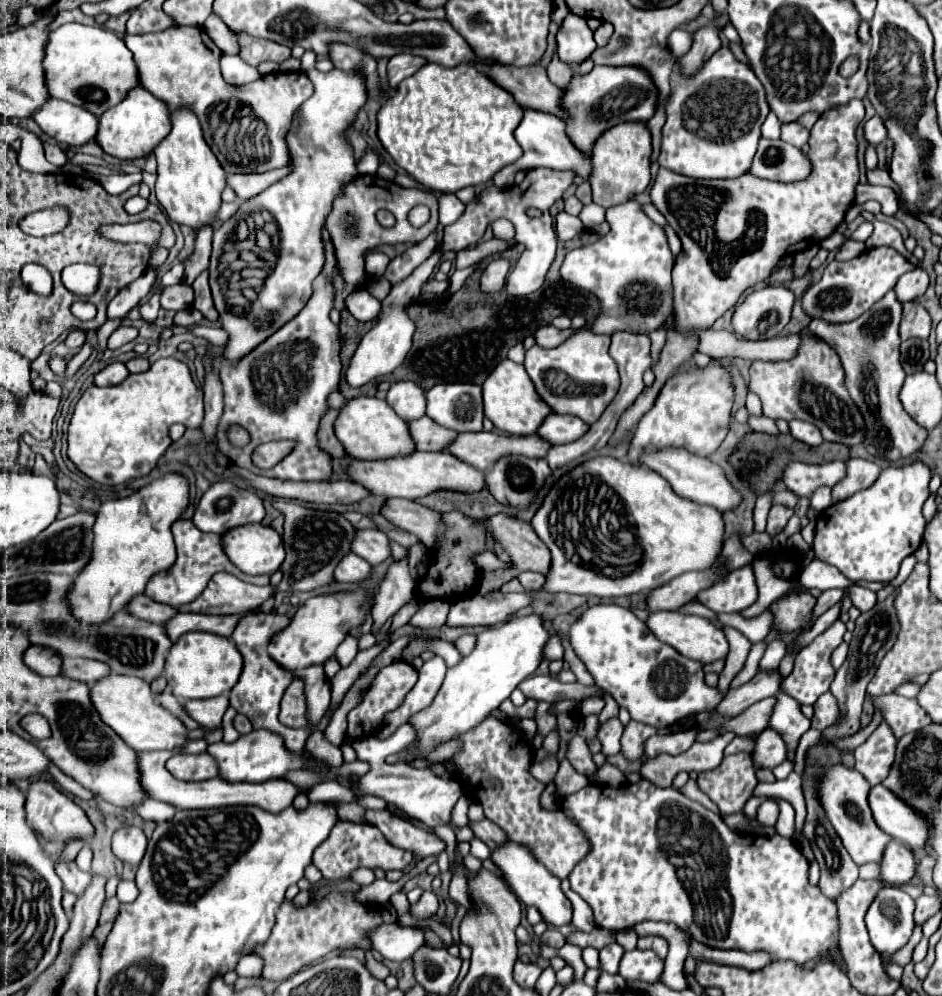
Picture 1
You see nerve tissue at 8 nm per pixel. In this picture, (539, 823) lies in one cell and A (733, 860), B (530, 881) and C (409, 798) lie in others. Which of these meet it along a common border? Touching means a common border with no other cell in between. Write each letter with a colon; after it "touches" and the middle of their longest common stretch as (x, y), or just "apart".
A: touches (583, 835)
B: touches (535, 857)
C: touches (461, 783)

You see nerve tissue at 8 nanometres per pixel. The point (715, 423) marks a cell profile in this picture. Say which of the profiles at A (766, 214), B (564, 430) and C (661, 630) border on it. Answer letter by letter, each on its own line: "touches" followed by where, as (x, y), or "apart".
A: touches (656, 398)
B: apart
C: apart

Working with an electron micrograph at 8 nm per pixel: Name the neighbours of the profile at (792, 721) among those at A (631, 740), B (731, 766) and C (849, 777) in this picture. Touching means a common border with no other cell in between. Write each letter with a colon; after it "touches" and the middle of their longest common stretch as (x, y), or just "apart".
A: apart
B: apart
C: apart

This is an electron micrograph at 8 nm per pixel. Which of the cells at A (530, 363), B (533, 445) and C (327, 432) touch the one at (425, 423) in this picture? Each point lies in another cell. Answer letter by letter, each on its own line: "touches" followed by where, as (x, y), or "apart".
A: apart
B: touches (451, 442)
C: apart

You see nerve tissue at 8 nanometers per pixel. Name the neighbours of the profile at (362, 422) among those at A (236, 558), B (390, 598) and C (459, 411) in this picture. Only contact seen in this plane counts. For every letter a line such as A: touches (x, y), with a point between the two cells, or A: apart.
A: apart
B: apart
C: apart

